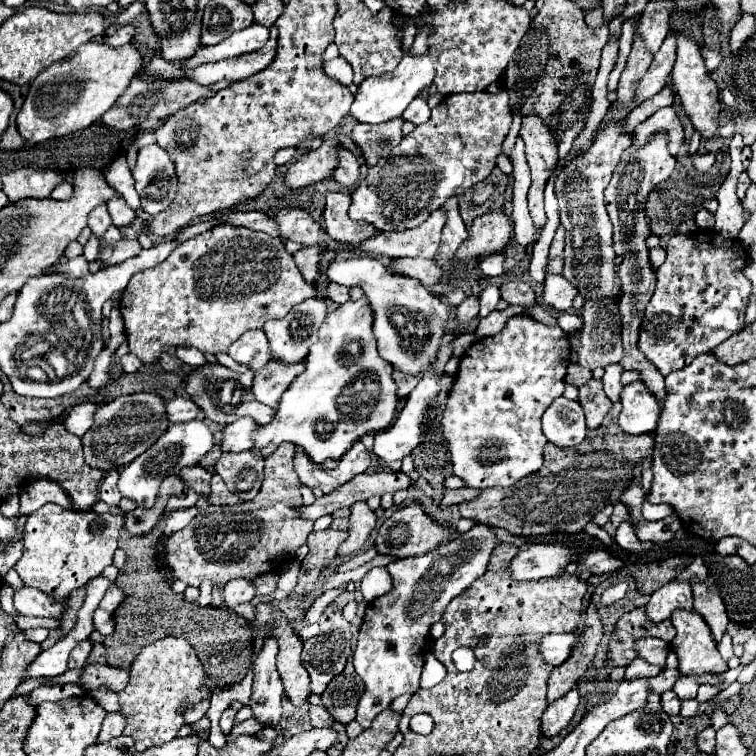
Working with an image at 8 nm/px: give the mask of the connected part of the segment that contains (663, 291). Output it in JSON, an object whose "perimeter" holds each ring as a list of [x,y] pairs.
{"perimeter":[[[704,230],[694,238],[676,234],[670,238],[666,252],[668,256],[664,264],[656,270],[656,290],[646,306],[638,338],[638,348],[664,376],[688,366],[698,354],[712,352],[714,346],[730,338],[734,332],[740,332],[744,328],[744,312],[752,292],[752,282],[744,278],[744,266],[748,264],[750,254],[736,238],[724,238],[714,230]]]}

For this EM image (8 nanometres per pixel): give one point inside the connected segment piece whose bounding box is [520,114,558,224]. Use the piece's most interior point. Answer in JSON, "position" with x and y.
{"position":[541,151]}

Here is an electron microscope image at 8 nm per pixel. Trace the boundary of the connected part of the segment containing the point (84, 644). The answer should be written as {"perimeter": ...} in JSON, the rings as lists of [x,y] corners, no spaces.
{"perimeter":[[[82,640],[82,642],[78,642],[78,644],[72,648],[72,652],[70,652],[68,668],[82,668],[82,666],[86,664],[86,658],[88,658],[90,650],[92,650],[90,640]]]}

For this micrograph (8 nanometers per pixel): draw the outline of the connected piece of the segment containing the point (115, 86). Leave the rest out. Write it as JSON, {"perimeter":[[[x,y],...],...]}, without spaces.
{"perimeter":[[[102,42],[82,44],[72,58],[60,60],[60,62],[44,68],[38,74],[38,78],[34,78],[34,82],[30,84],[30,92],[26,96],[26,102],[24,102],[24,106],[16,118],[18,132],[30,142],[46,142],[50,138],[66,136],[66,134],[72,134],[76,130],[88,128],[90,124],[94,124],[104,112],[108,112],[116,104],[116,100],[126,92],[128,84],[132,82],[132,78],[136,74],[140,74],[142,68],[144,68],[144,58],[136,50],[136,46],[130,42],[124,46],[118,46],[118,48],[102,44]]]}

